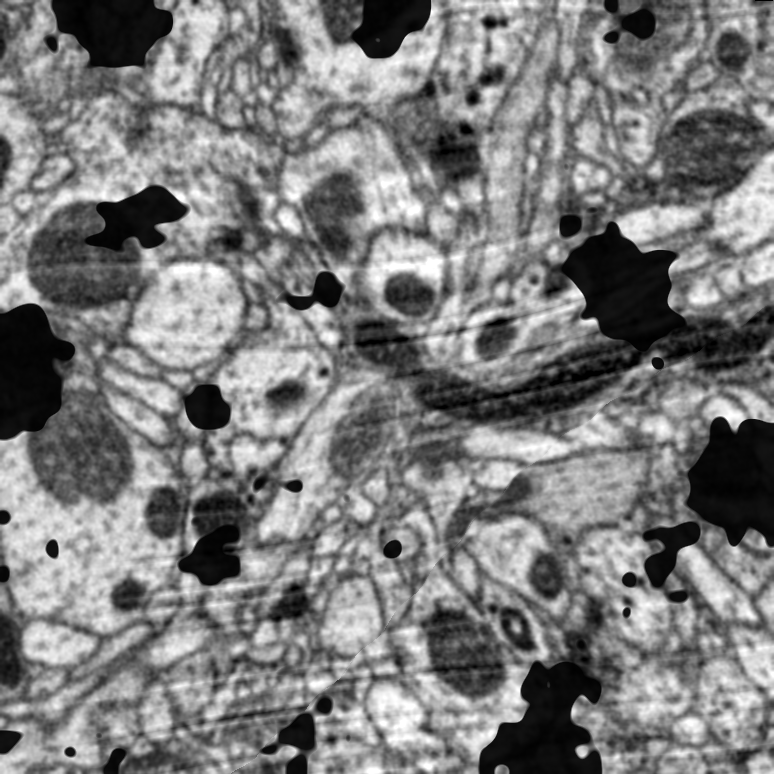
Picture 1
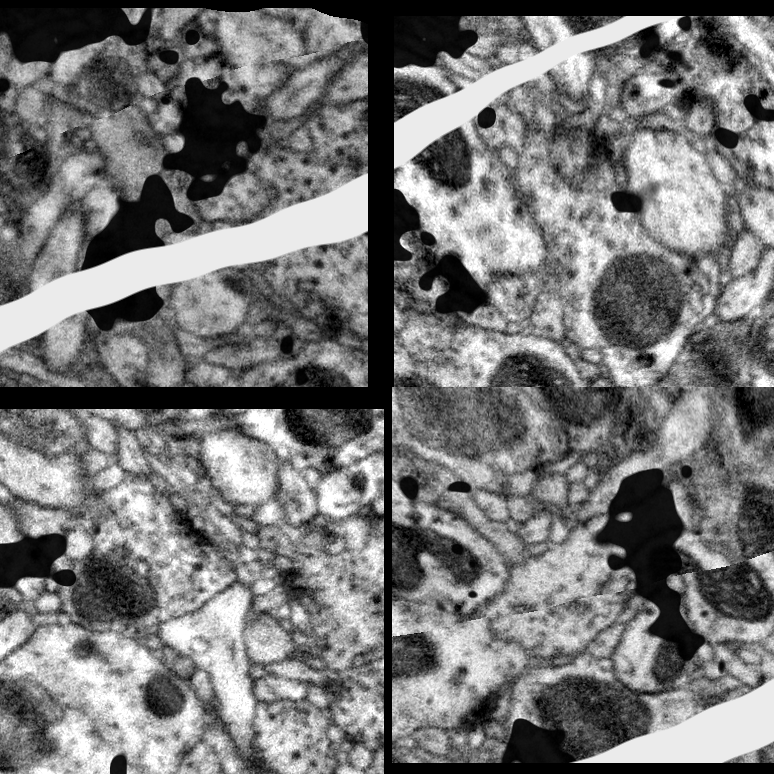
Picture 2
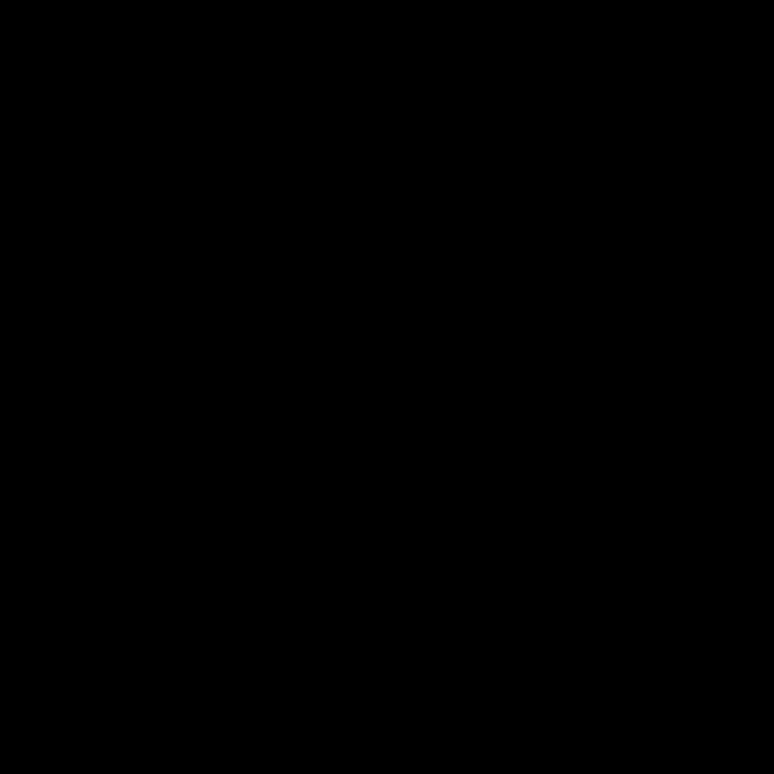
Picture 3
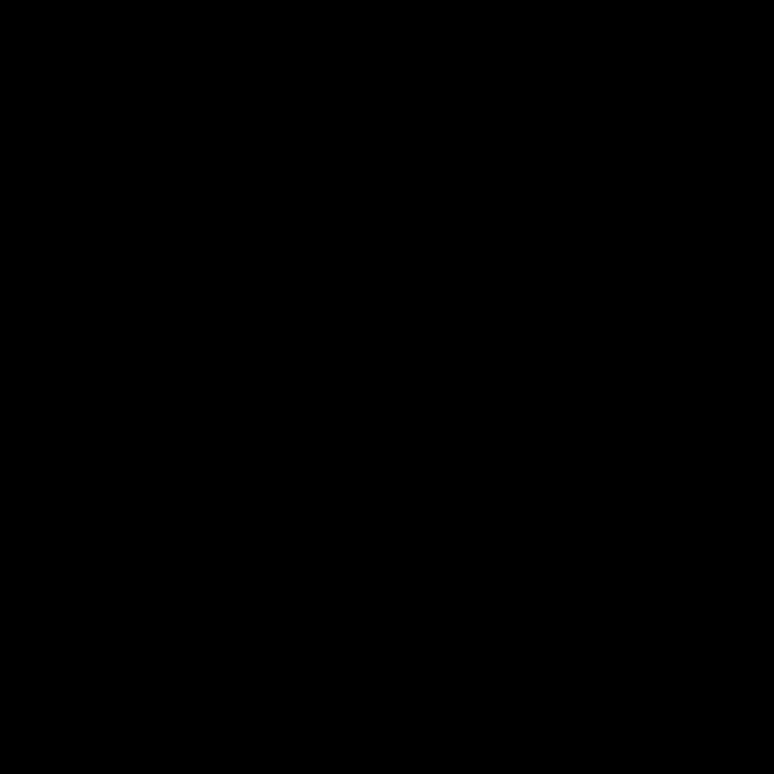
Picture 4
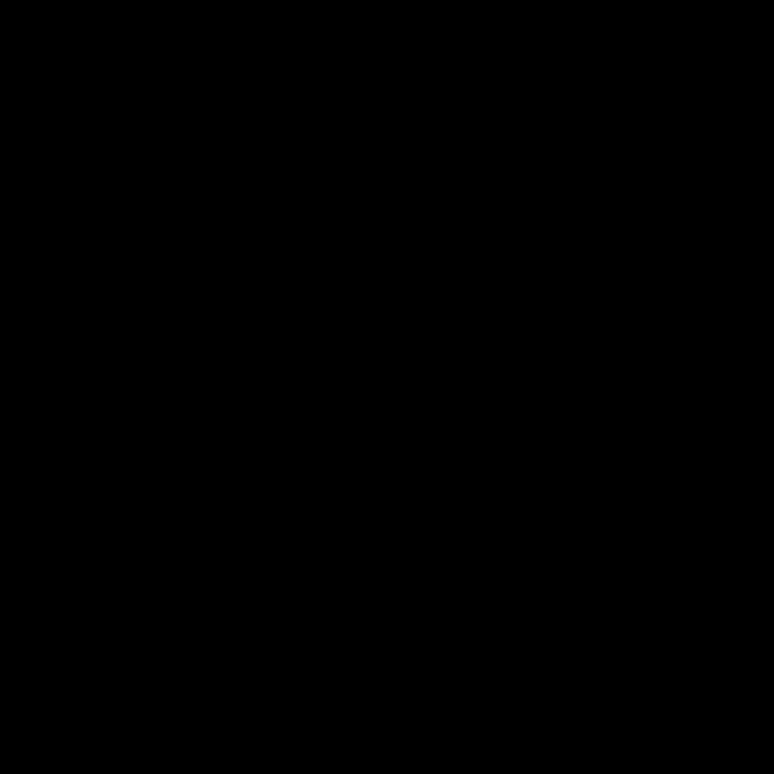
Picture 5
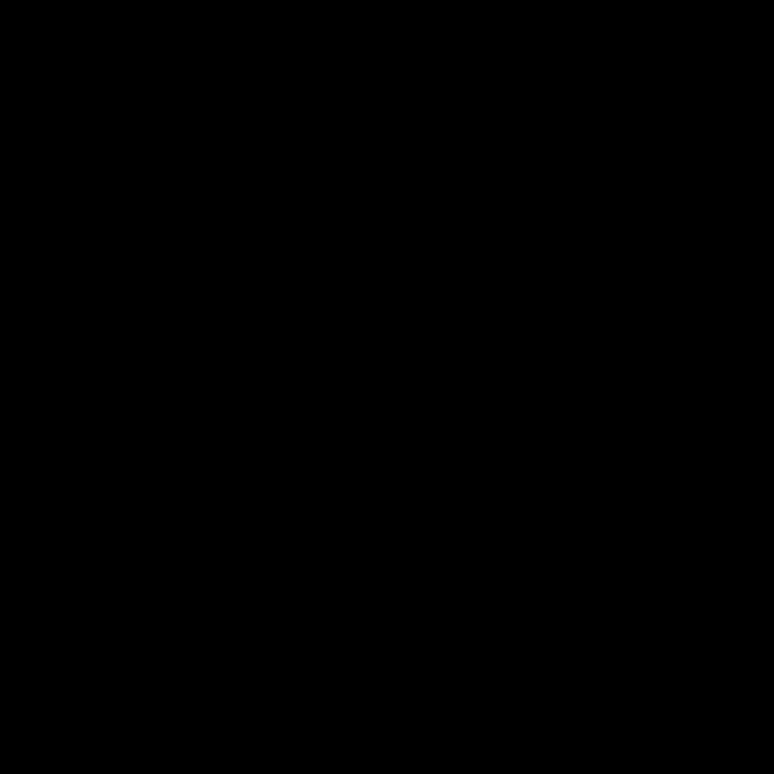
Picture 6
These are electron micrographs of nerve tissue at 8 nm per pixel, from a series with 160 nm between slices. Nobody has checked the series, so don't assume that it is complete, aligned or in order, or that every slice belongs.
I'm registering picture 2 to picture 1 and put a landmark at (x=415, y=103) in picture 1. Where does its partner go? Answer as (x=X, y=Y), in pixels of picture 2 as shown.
(x=519, y=628)

